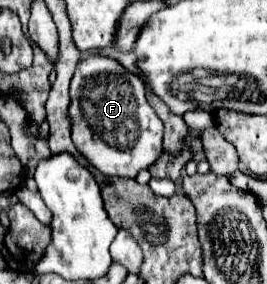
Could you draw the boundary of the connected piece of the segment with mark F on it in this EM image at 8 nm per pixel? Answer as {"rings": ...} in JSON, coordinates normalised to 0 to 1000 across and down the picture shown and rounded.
{"rings":[[[341,197],[288,225],[266,282],[258,394],[288,528],[393,620],[513,627],[610,535],[610,430],[543,345],[536,282],[423,204]]]}

